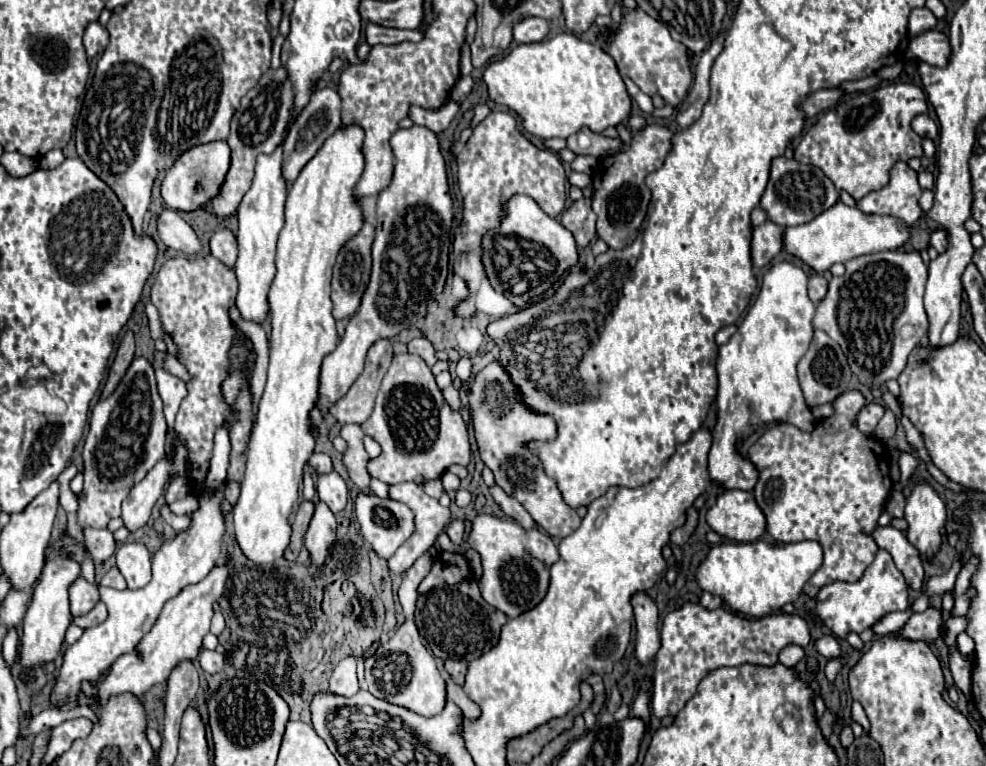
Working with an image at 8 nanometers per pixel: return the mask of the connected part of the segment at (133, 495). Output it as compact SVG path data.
M177 441L177 453L173 457L173 461L169 461L167 457L163 461L159 461L149 473L147 477L137 483L131 493L127 495L127 499L123 501L123 513L121 513L121 519L125 523L125 527L135 533L137 529L141 529L149 517L151 517L151 511L153 511L153 505L157 501L157 497L163 493L163 487L167 485L167 479L169 479L169 473L171 471L177 471L181 477L187 477L187 463L189 463L189 457L187 457L187 451L185 447Z

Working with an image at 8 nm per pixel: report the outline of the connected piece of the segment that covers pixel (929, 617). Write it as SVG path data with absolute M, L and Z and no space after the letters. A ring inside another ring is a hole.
M929 607L923 613L913 613L909 621L903 625L901 635L907 635L907 639L919 639L925 643L931 643L941 637L941 615L933 607Z

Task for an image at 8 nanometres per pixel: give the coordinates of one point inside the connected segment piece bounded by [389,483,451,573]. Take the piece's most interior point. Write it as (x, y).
(430, 518)

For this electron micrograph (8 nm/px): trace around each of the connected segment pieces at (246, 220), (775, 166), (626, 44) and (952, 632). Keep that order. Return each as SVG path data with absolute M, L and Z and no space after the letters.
M283 143L269 155L261 153L255 165L255 179L251 189L245 193L239 205L239 257L235 263L239 293L237 293L237 309L245 319L255 323L263 323L269 311L267 291L271 287L275 275L275 253L277 253L277 237L283 229L283 207L287 199L287 181L283 177Z
M775 157L771 163L771 177L767 183L767 189L761 197L761 207L769 213L769 219L773 223L779 223L781 227L793 227L803 225L815 219L819 213L829 209L839 201L839 191L831 183L831 179L813 165L799 163L795 159Z
M623 7L621 13L623 17L621 17L619 31L615 33L615 39L609 47L609 55L617 63L619 73L627 75L645 95L649 97L659 95L663 97L667 105L677 107L687 97L687 91L693 81L693 75L689 69L687 47L675 41L669 29L657 19L651 19L643 9Z
M949 617L945 621L945 625L943 625L943 641L945 641L945 645L949 647L949 645L957 643L957 635L961 631L965 631L965 627L967 627L965 617Z

